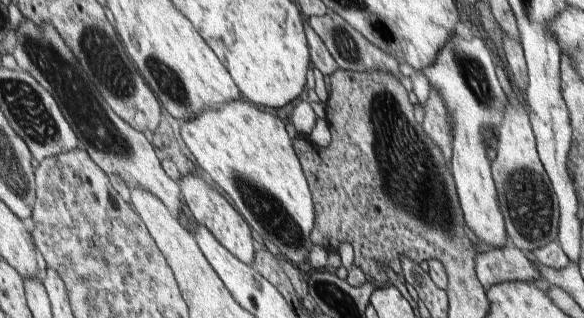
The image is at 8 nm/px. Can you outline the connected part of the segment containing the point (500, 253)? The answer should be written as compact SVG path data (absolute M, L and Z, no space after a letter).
M512 243L477 253L475 264L477 278L483 284L485 292L496 284L507 281L535 281L542 278L539 269L527 256L527 252Z

